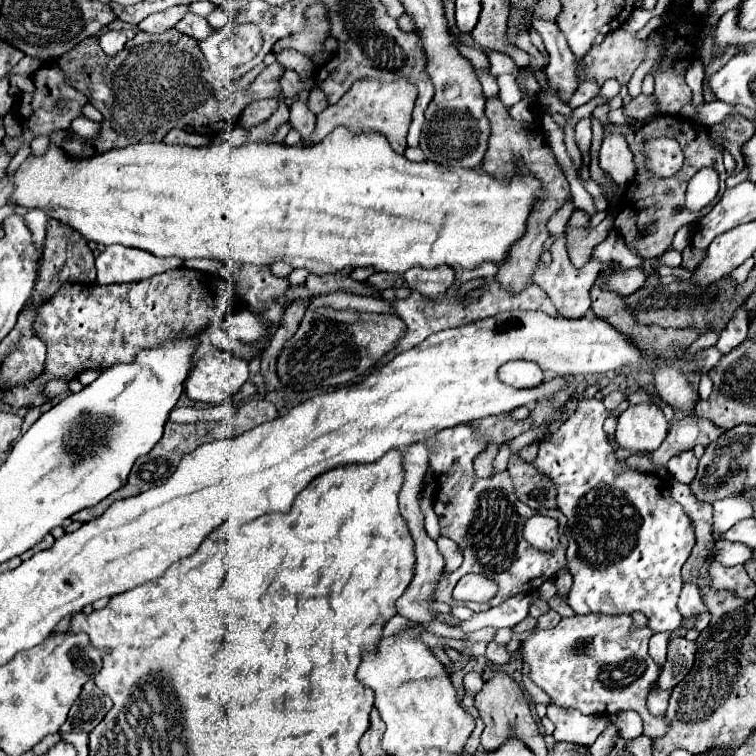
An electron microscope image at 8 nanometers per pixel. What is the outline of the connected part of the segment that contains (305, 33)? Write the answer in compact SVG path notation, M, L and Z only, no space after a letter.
M311 5L307 11L307 21L305 27L285 39L281 39L273 46L273 52L291 48L307 57L315 57L321 49L325 39L329 37L329 19L327 19L327 9L323 5Z

